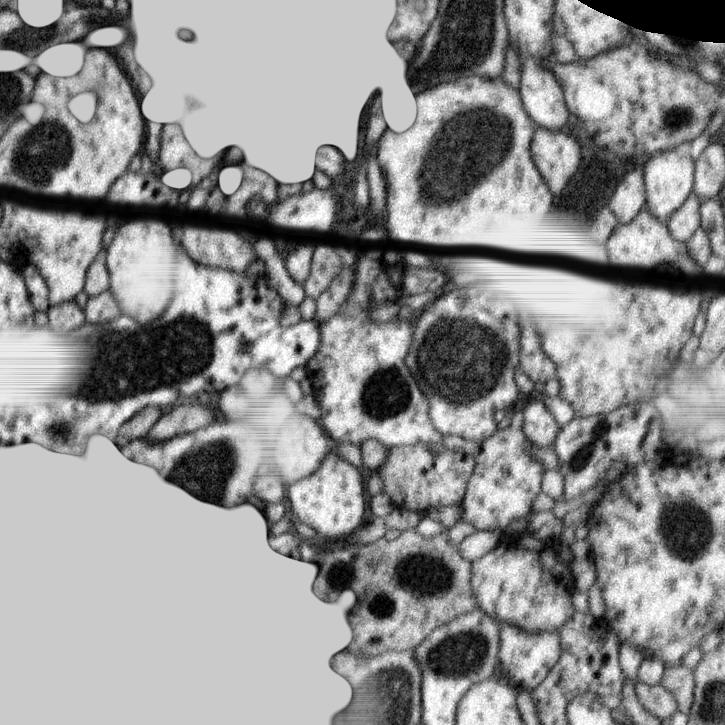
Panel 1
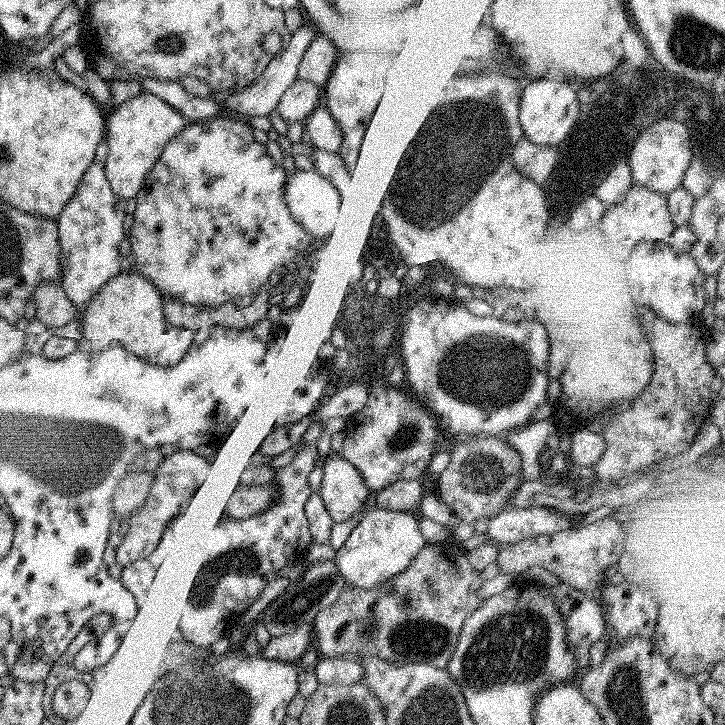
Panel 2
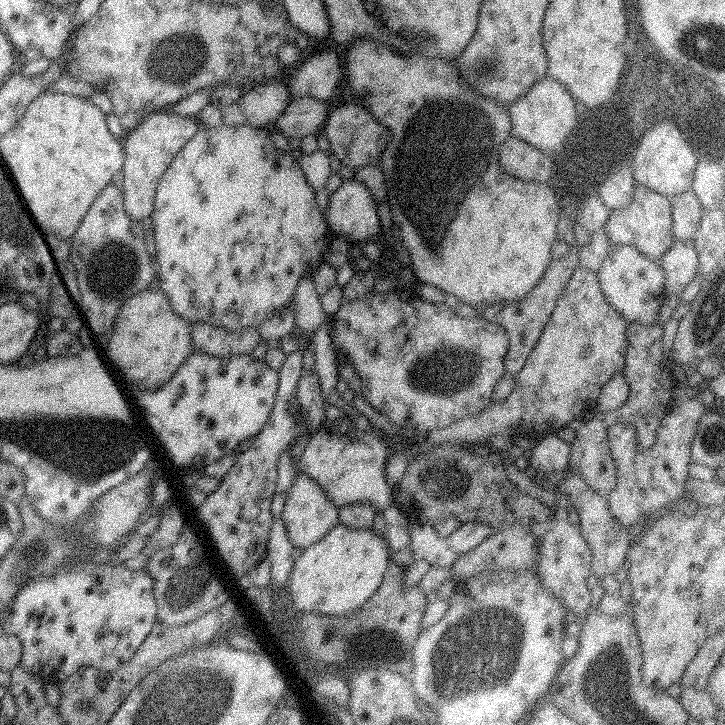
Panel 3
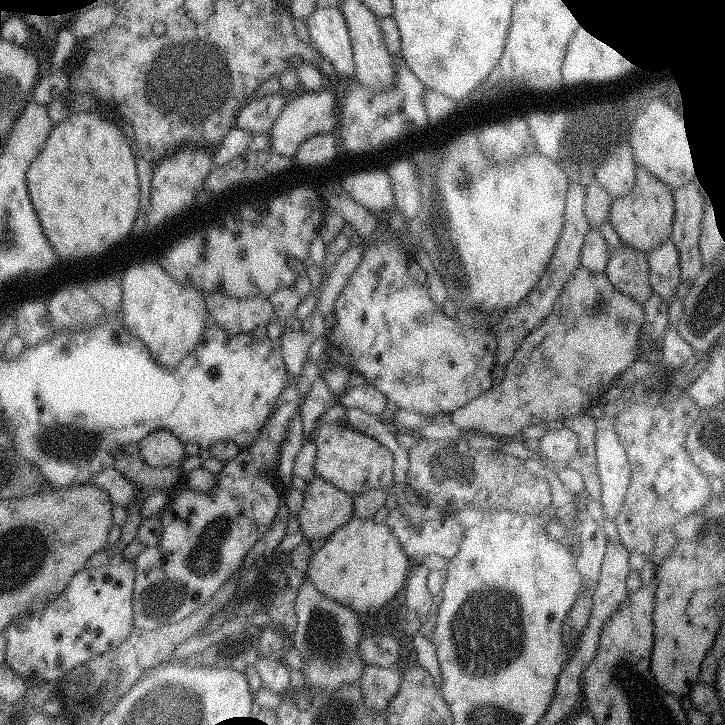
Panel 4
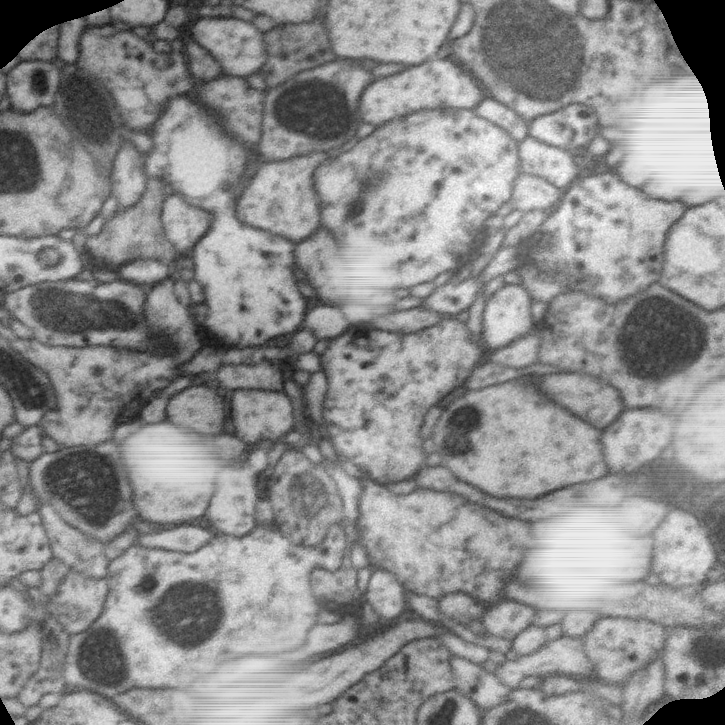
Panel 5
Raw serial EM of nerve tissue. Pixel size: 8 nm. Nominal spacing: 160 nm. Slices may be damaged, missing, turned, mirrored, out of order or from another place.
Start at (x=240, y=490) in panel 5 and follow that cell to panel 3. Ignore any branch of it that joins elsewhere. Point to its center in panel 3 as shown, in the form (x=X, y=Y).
(x=441, y=552)

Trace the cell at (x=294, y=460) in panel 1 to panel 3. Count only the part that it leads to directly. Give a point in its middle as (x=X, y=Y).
(x=308, y=516)

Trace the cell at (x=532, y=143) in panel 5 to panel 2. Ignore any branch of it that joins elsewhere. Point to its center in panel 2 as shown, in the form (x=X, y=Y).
(x=320, y=59)

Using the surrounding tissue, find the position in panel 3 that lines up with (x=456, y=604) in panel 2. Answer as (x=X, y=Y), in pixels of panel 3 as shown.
(x=421, y=614)

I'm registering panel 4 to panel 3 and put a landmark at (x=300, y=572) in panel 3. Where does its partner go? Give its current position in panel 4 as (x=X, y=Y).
(x=318, y=553)

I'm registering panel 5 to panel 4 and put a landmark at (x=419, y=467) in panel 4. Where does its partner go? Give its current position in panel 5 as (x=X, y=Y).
(x=294, y=470)

